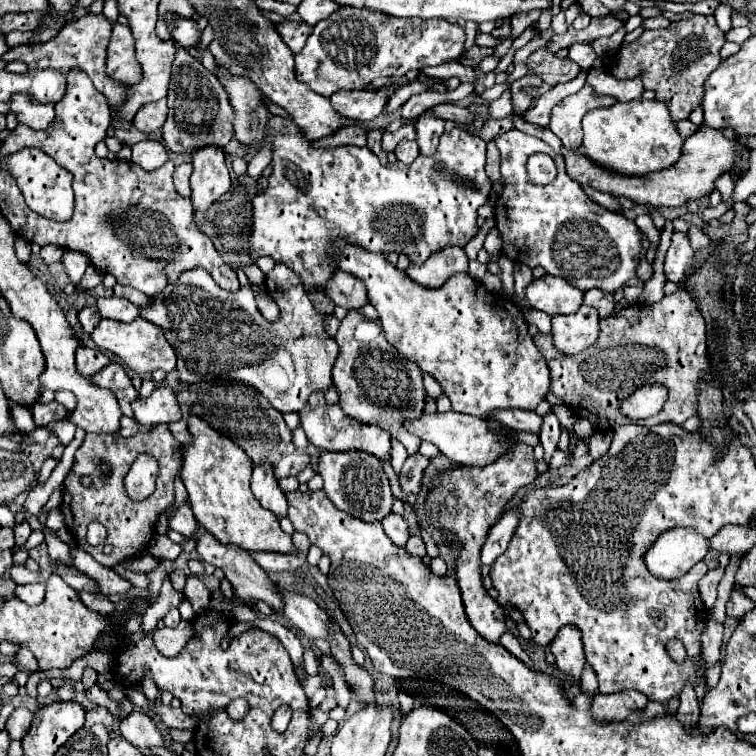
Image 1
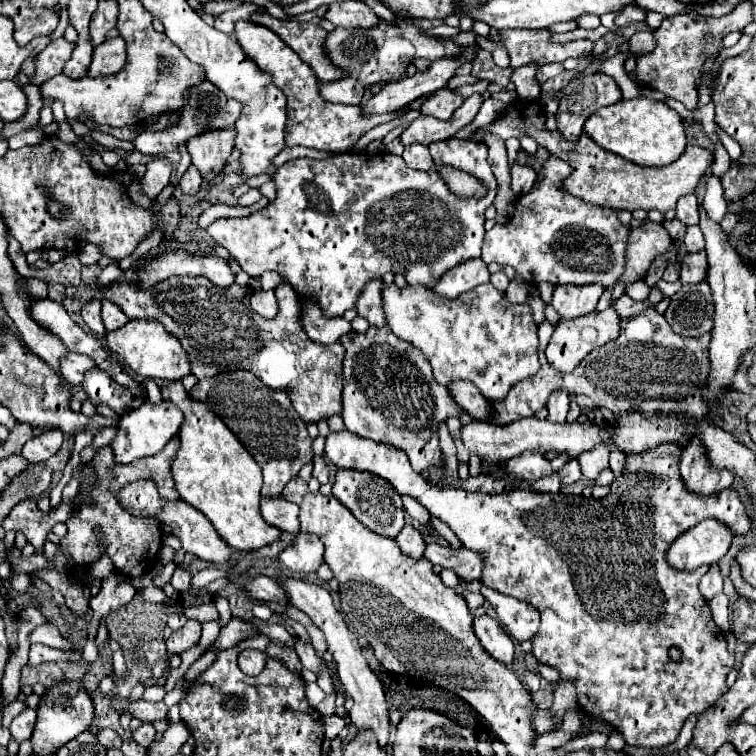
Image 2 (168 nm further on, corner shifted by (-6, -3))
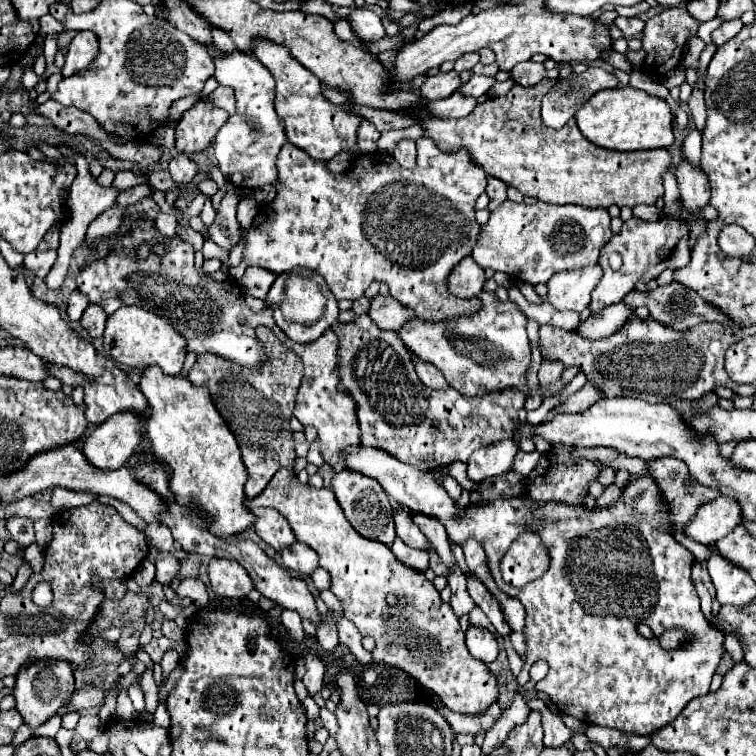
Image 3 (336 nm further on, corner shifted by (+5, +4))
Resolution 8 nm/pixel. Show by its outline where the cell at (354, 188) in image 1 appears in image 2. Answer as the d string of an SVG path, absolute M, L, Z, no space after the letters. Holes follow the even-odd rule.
M447 138L447 140L441 140L441 142L433 142L429 144L431 148L431 156L433 156L433 162L435 164L451 164L459 170L465 170L473 176L477 176L479 180L483 180L487 186L489 186L489 194L481 200L475 200L475 198L459 198L455 196L453 192L449 192L449 188L445 186L445 182L439 178L439 174L435 170L427 170L427 172L419 172L419 170L413 170L409 168L401 156L395 156L395 154L387 154L387 152L381 152L381 154L351 154L351 152L345 152L345 154L339 154L333 158L333 162L321 162L321 160L309 160L309 158L303 158L303 160L291 160L291 162L285 162L273 176L273 182L275 182L275 188L277 188L277 196L275 200L271 200L265 208L245 216L245 218L219 218L215 220L207 232L211 234L213 240L217 240L217 244L225 246L231 256L235 256L235 260L241 264L241 268L249 274L249 276L259 276L263 274L265 270L275 270L281 274L281 278L285 278L295 292L299 292L301 296L311 296L317 300L321 312L325 318L337 318L337 316L343 316L345 310L353 308L355 306L355 300L359 296L359 290L363 288L363 284L367 284L367 280L371 278L381 278L385 272L401 272L405 274L407 282L409 284L419 284L419 286L427 286L431 288L449 268L465 262L465 260L471 260L471 258L479 258L481 256L481 246L483 246L483 236L485 236L485 210L493 204L495 196L497 196L497 182L495 182L495 176L487 164L487 146L481 144L481 142L475 142L475 140L457 140L457 138Z

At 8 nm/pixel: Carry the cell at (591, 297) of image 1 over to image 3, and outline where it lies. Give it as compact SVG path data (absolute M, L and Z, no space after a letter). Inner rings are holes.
M672 281L668 287L658 287L656 291L640 293L632 291L624 297L632 307L646 305L650 309L650 315L678 331L690 329L702 321L722 321L726 323L726 317L720 315L716 307L710 307L700 299L698 293L692 293L690 289L684 289L680 283Z

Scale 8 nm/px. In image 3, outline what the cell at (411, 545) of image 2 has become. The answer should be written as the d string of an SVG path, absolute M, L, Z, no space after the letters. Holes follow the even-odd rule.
M400 539L394 541L392 553L396 555L396 559L400 563L404 563L406 567L410 567L410 569L414 569L418 573L424 573L430 567L428 553L424 553L420 549L408 549L408 545L404 545L404 541L400 541Z

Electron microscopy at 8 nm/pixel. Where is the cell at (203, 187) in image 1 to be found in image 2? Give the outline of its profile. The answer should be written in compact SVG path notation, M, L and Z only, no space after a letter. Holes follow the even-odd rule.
M225 128L223 132L205 132L203 136L187 142L187 152L191 154L193 166L207 182L215 180L215 176L223 172L227 158L235 148L233 140L235 128Z

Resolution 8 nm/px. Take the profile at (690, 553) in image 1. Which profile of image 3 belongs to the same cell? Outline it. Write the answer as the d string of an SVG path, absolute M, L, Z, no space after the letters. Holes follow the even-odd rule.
M720 495L718 499L704 503L698 509L694 521L690 521L684 527L684 533L702 545L710 545L728 535L740 523L742 523L740 505L732 497Z

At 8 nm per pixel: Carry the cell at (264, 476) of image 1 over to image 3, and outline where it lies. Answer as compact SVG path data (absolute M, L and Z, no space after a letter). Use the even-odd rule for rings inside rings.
M260 507L260 509L252 509L252 513L256 515L256 521L254 521L256 535L264 539L270 547L274 547L276 551L282 551L296 541L290 525L284 523L284 517L280 517L276 509Z

